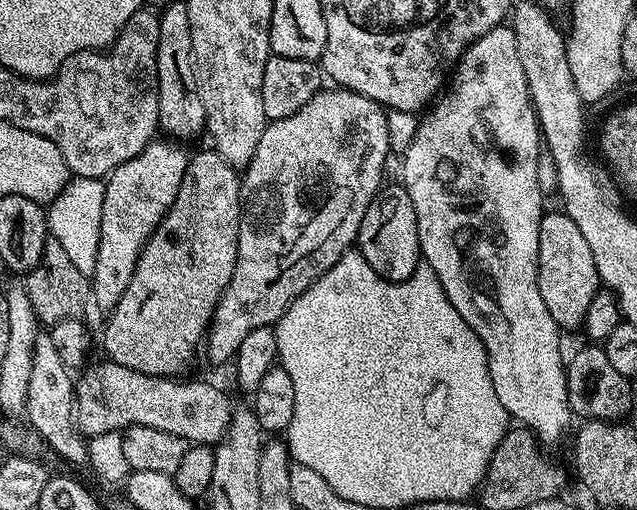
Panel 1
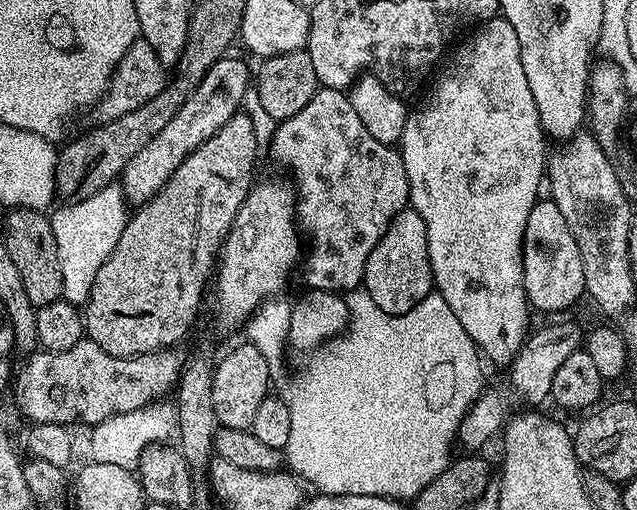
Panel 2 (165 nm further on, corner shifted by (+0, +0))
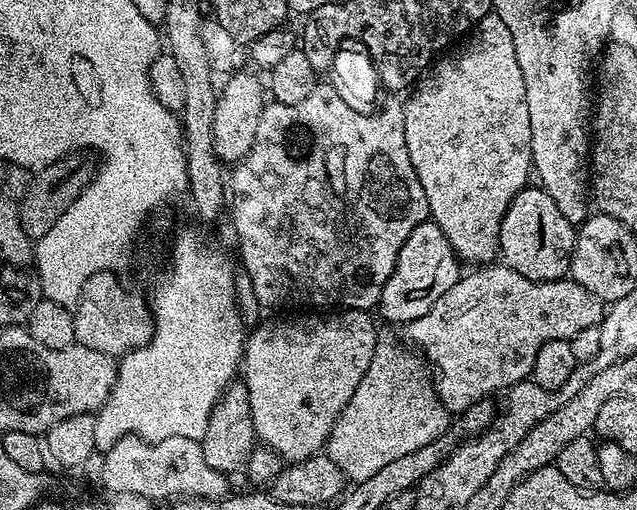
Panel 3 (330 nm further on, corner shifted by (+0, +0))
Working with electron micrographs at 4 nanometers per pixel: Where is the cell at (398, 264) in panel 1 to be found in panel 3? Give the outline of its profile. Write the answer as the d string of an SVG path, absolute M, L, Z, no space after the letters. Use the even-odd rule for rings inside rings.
M423 220L414 230L410 230L410 238L402 242L402 250L398 250L398 260L394 262L394 272L386 278L386 286L382 286L378 312L381 312L392 324L406 326L414 318L422 318L450 286L460 281L462 261L450 246L446 234L438 230L431 220Z

